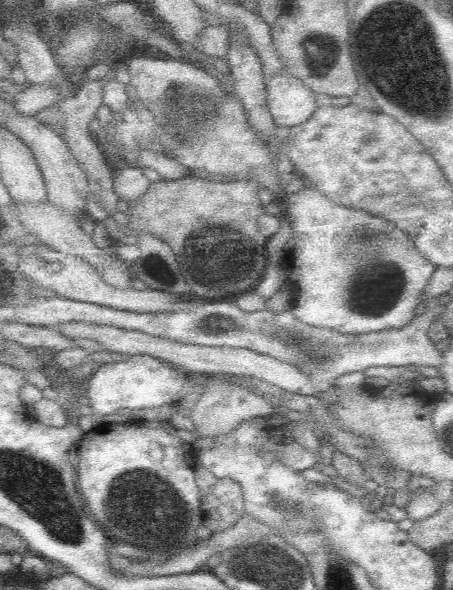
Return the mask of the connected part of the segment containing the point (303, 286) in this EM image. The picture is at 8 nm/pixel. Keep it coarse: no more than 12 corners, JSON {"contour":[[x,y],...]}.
{"contour":[[286,197],[290,302],[360,334],[415,317],[434,264],[384,218]]}

